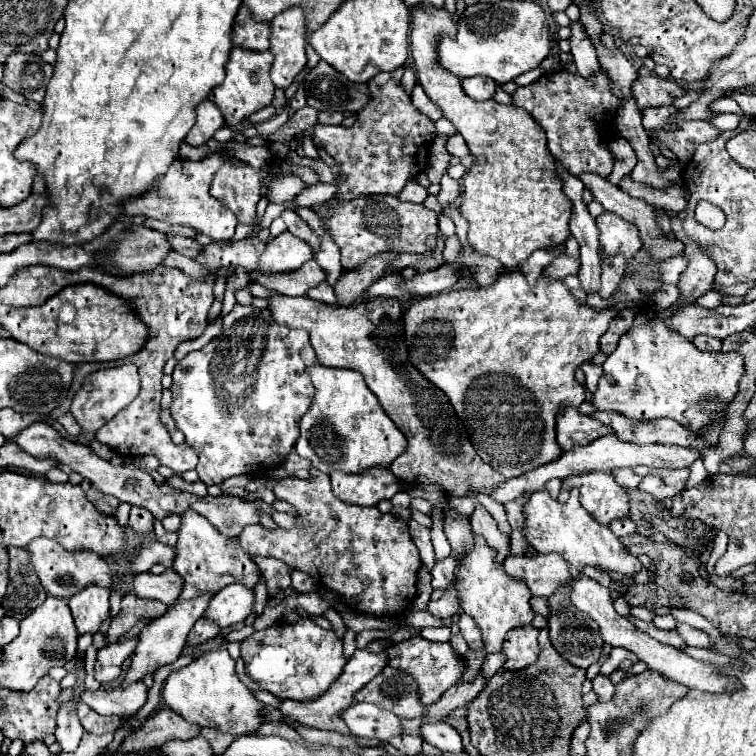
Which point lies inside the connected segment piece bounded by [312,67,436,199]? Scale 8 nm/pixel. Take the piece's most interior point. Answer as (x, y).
(388, 144)

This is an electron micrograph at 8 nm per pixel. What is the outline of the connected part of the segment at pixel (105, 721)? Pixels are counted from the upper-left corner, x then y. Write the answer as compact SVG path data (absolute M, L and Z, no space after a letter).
M76 703L76 715L84 727L84 731L88 733L114 733L120 725L122 725L122 717L102 717L96 711L92 711L90 707L86 707L86 703Z

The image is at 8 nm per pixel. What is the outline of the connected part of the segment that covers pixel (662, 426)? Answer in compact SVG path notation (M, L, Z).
M594 411L594 419L614 429L618 439L628 443L664 443L664 445L682 445L682 447L708 447L698 435L690 435L680 423L672 419L656 419L656 421L636 421L616 411Z

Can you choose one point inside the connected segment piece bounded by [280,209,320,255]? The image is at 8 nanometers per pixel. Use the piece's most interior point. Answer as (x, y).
(296, 226)

